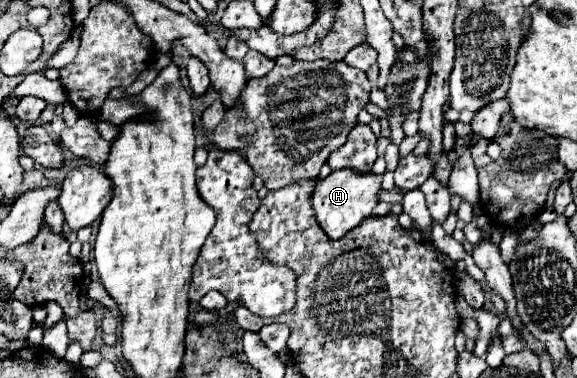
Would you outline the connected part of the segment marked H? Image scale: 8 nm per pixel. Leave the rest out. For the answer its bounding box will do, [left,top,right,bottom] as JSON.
[311,168,383,240]

